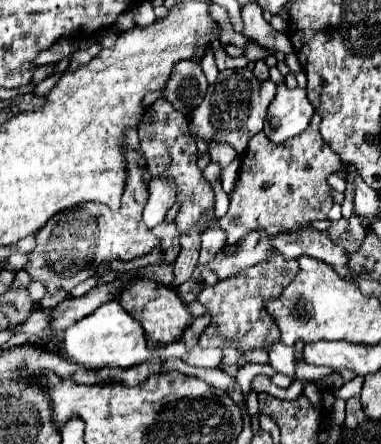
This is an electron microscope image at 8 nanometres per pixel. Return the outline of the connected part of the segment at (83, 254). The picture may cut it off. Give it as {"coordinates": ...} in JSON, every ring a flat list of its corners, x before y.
{"coordinates":[[128,173,128,185,118,211,112,211,102,203,84,203,62,213,56,213,52,221,36,233,36,249,30,253,30,263,26,265,26,271,32,275,34,281,44,281,48,285,48,293,54,293,58,289,70,293,78,283,86,281,96,273,96,269,90,267,100,265,102,259,130,261,150,253,156,245,160,245,160,239,154,237,142,221,146,201,148,183,144,175]]}

